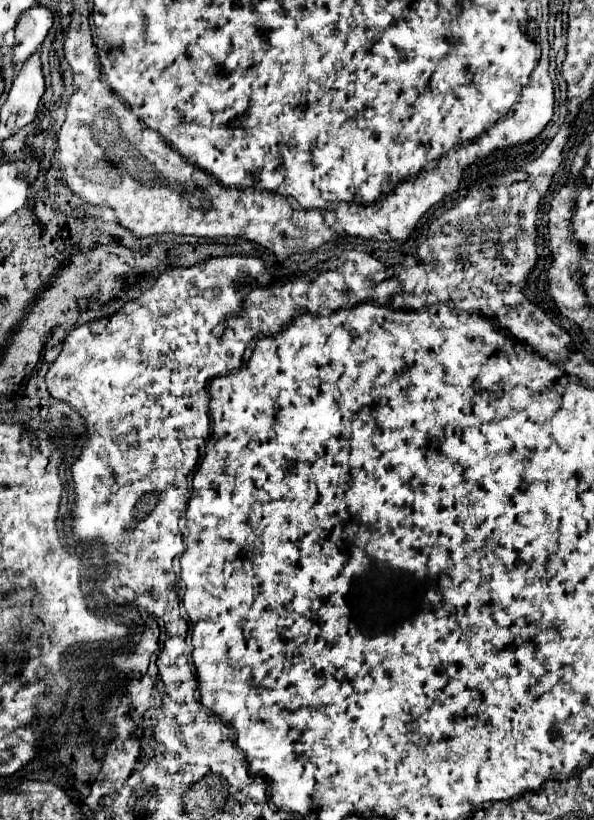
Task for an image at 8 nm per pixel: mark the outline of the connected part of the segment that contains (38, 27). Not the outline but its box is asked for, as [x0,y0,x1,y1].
[13,6,53,68]

